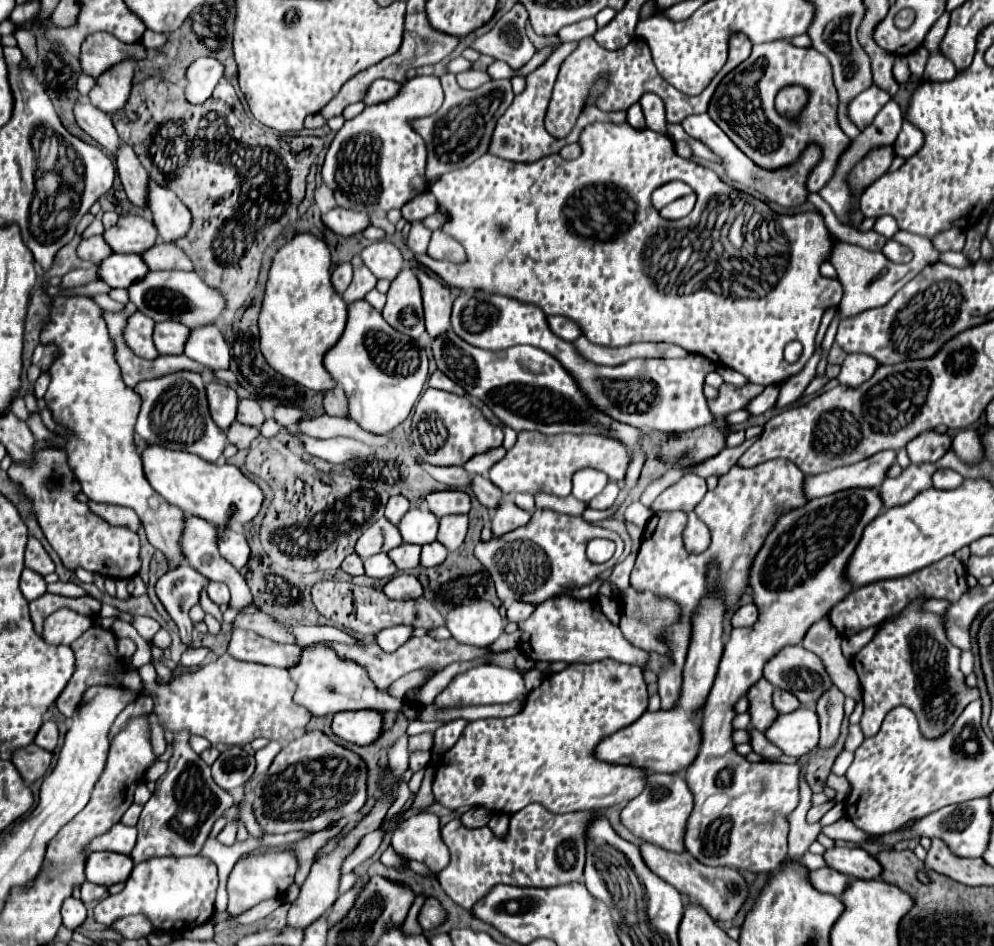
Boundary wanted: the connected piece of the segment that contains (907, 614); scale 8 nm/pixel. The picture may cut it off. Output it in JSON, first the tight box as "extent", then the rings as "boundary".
{"extent":[852,600,978,738],"boundary":[[[916,600],[904,608],[896,620],[884,624],[872,642],[852,658],[852,666],[862,684],[864,714],[860,728],[864,736],[874,736],[884,716],[900,704],[916,714],[926,738],[940,736],[940,732],[946,732],[954,724],[966,704],[978,698],[978,690],[964,684],[964,676],[958,670],[960,650],[946,640],[942,616],[924,612],[922,604],[924,600]]]}

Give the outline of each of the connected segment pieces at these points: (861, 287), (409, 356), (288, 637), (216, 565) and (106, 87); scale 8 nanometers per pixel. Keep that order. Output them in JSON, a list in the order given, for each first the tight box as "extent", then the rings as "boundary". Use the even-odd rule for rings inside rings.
[{"extent":[830,241,916,320],"boundary":[[[839,241],[836,243],[830,263],[835,267],[839,281],[843,286],[843,296],[839,307],[840,320],[855,316],[865,310],[884,306],[904,284],[916,276],[916,264],[894,264],[881,251],[869,251],[864,248]]]},{"extent":[324,300,428,434],"boundary":[[[366,300],[348,306],[344,336],[324,356],[324,366],[344,388],[348,418],[372,434],[390,434],[414,408],[428,378],[428,356],[410,336],[394,330]]]},{"extent":[234,612,296,644],"boundary":[[[254,612],[250,616],[236,616],[234,628],[250,628],[254,632],[258,632],[260,636],[266,636],[270,640],[276,642],[284,642],[284,644],[294,644],[296,638],[290,630],[282,628],[272,616],[268,616],[266,612]]]},{"extent":[182,518,252,614],"boundary":[[[186,518],[186,526],[184,526],[184,536],[182,536],[182,548],[184,548],[184,558],[190,566],[194,566],[202,576],[206,576],[212,582],[224,582],[230,592],[232,592],[232,600],[230,600],[230,608],[234,608],[238,614],[242,614],[242,610],[246,606],[252,604],[252,594],[246,586],[246,580],[240,576],[240,572],[226,562],[220,552],[218,552],[218,534],[216,534],[216,526],[212,526],[210,522],[202,520],[202,518]]]},{"extent":[90,58,136,112],"boundary":[[[126,58],[120,64],[114,64],[96,78],[96,86],[90,90],[90,102],[104,112],[116,112],[128,100],[132,88],[136,60]]]}]

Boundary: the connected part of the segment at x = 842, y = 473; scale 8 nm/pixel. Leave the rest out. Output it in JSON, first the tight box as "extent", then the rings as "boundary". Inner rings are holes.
{"extent":[804,450,896,500],"boundary":[[[886,450],[852,466],[834,468],[818,476],[806,476],[804,496],[806,500],[814,500],[840,490],[848,490],[848,488],[860,488],[860,486],[878,488],[886,478],[886,470],[894,464],[894,460],[896,460],[896,452]]]}

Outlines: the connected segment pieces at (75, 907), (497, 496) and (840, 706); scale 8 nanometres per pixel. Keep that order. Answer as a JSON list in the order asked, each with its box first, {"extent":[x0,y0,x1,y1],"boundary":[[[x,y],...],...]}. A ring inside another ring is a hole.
[{"extent":[62,896,86,930],"boundary":[[[74,896],[66,898],[62,904],[62,920],[64,920],[66,928],[70,928],[70,930],[78,928],[86,920],[86,908],[84,908],[82,900],[78,900]]]},{"extent":[472,476,504,510],"boundary":[[[482,476],[472,478],[472,490],[474,490],[478,502],[482,506],[486,506],[488,510],[496,510],[504,496],[502,492],[498,492],[498,488],[494,488],[494,484],[490,484],[488,478],[482,478]]]},{"extent":[816,686,844,748],"boundary":[[[836,686],[828,688],[828,692],[818,698],[816,714],[820,722],[820,748],[828,748],[836,742],[844,718],[844,696]]]}]

